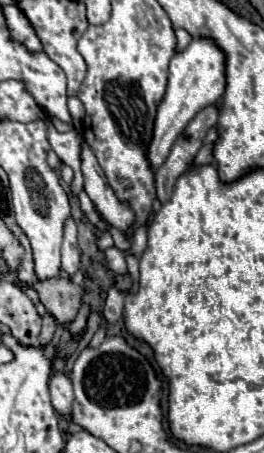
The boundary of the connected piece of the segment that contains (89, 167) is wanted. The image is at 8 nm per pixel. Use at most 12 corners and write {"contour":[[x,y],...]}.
{"contour":[[82,140],[84,190],[98,212],[126,230],[134,212],[106,182],[92,148]]}

